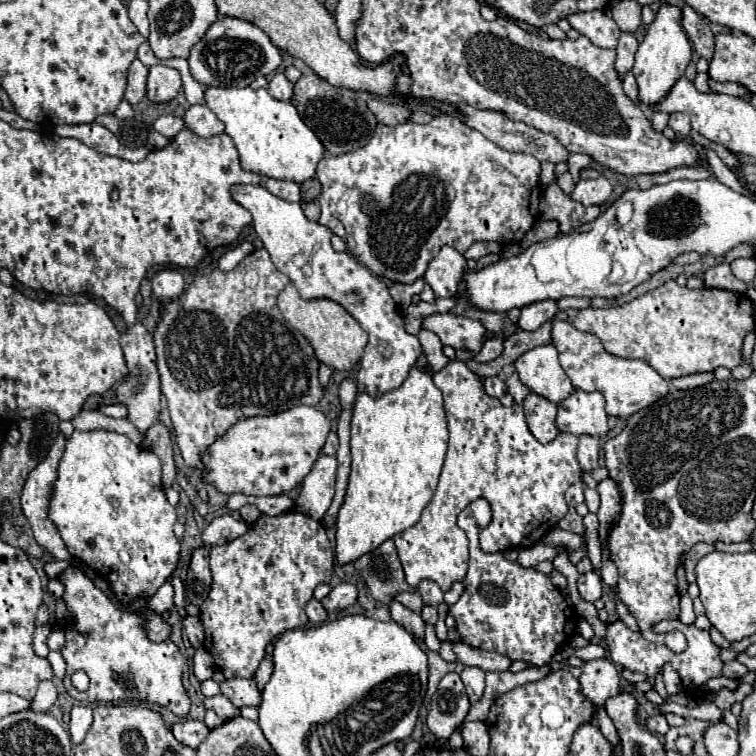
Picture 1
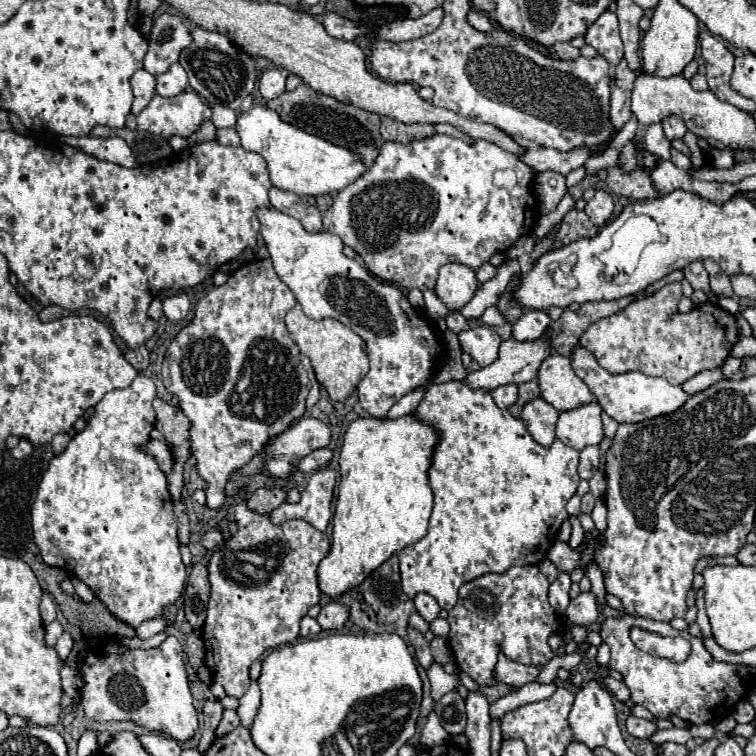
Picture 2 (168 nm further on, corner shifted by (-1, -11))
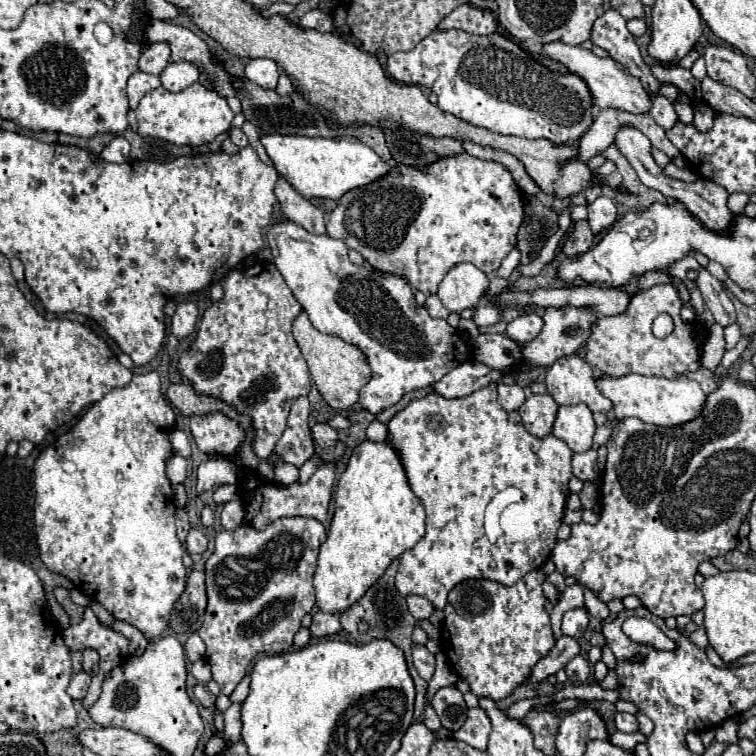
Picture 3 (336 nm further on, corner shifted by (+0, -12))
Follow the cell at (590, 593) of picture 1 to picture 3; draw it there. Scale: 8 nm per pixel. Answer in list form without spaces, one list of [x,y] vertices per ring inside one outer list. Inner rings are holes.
[[[575,608],[563,614],[563,622],[561,622],[561,632],[565,636],[571,638],[581,638],[583,632],[587,630],[587,622],[589,622],[589,614],[583,608]]]

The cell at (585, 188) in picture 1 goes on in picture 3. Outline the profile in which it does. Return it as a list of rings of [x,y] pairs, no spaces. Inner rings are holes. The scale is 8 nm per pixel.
[[[599,196],[593,204],[587,206],[589,210],[589,226],[593,234],[601,234],[617,220],[617,206],[609,196]]]

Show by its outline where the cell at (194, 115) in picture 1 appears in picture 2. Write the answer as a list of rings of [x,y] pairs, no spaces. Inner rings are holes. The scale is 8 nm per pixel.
[[[218,129],[216,131],[216,141],[220,145],[234,145],[234,147],[240,145],[240,137],[234,129]]]

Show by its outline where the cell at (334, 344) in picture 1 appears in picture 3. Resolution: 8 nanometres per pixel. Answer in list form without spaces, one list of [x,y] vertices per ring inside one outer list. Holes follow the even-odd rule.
[[[301,312],[293,322],[293,336],[307,360],[311,380],[317,386],[323,400],[335,410],[351,410],[351,406],[359,400],[359,390],[363,388],[363,384],[371,380],[371,366],[365,354],[359,348],[343,342],[341,338],[323,334],[317,328],[313,328],[305,312]]]

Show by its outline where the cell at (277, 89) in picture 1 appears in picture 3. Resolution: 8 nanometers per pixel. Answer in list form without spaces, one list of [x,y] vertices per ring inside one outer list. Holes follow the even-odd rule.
[[[253,58],[245,66],[245,76],[251,82],[255,82],[255,84],[267,88],[267,90],[275,90],[277,78],[279,78],[279,70],[277,70],[277,64],[273,60]]]

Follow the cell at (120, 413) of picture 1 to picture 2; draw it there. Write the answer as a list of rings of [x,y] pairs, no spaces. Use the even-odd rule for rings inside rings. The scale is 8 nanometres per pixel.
[[[140,373],[130,387],[126,389],[116,389],[116,391],[110,391],[104,395],[104,399],[96,405],[96,413],[94,417],[88,421],[86,429],[82,433],[76,433],[72,437],[72,441],[68,443],[66,451],[62,455],[56,455],[46,473],[42,475],[42,481],[38,485],[38,495],[36,495],[36,501],[32,505],[32,531],[34,531],[34,543],[38,545],[40,549],[40,555],[42,559],[52,565],[52,567],[60,567],[60,569],[66,569],[70,573],[74,573],[78,579],[82,579],[100,599],[102,603],[112,611],[114,617],[118,617],[120,621],[132,625],[132,627],[138,627],[142,621],[148,621],[148,619],[154,619],[158,615],[164,613],[164,607],[174,603],[180,595],[182,595],[182,589],[184,589],[184,583],[186,583],[186,565],[182,563],[180,559],[180,551],[178,551],[178,535],[176,535],[176,515],[172,511],[172,501],[170,501],[170,495],[166,499],[166,475],[162,473],[162,469],[158,467],[158,463],[154,461],[154,457],[142,453],[138,447],[142,443],[146,443],[150,439],[150,431],[154,429],[154,421],[156,421],[156,415],[154,415],[154,409],[152,409],[152,401],[156,397],[156,387],[154,387],[154,381],[150,377],[146,377],[144,373]]]

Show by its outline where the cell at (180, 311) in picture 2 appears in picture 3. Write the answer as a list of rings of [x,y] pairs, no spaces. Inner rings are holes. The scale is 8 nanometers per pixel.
[[[193,302],[179,304],[175,310],[175,316],[173,316],[173,324],[171,324],[171,332],[175,334],[175,338],[177,340],[187,338],[195,330],[197,318],[199,318],[199,310]]]

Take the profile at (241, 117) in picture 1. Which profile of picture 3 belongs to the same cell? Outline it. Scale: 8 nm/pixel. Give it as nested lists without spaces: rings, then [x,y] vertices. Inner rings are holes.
[[[261,136],[261,142],[275,162],[275,170],[303,198],[339,200],[345,192],[367,186],[391,172],[391,164],[381,160],[369,146],[349,138],[305,138],[305,136]]]

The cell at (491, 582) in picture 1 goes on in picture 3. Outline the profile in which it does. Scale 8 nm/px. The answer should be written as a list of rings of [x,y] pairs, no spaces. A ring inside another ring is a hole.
[[[531,570],[513,586],[503,586],[491,580],[465,580],[449,592],[449,600],[443,610],[445,620],[441,626],[441,652],[445,652],[457,676],[469,680],[471,692],[479,698],[485,696],[497,702],[511,696],[517,686],[527,682],[531,668],[555,646],[549,614],[545,612],[545,594],[541,588],[543,580],[545,574],[541,570]]]

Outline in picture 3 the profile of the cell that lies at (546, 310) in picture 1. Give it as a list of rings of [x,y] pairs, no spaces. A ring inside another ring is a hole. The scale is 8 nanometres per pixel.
[[[529,312],[529,314],[523,314],[523,316],[515,318],[513,322],[509,322],[505,334],[511,340],[515,340],[517,344],[527,344],[539,336],[541,328],[543,328],[543,318],[535,312]]]

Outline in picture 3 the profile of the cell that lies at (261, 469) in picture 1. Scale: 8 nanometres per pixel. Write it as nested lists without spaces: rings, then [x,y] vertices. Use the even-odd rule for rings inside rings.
[[[315,424],[311,428],[311,436],[321,448],[331,448],[337,444],[337,430],[333,430],[329,424]]]

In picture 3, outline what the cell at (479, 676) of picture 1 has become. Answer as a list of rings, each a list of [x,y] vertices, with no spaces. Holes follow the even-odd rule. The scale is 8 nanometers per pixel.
[[[471,708],[467,712],[465,724],[453,736],[477,750],[485,750],[489,732],[491,732],[491,722],[489,722],[487,714],[481,708]]]

